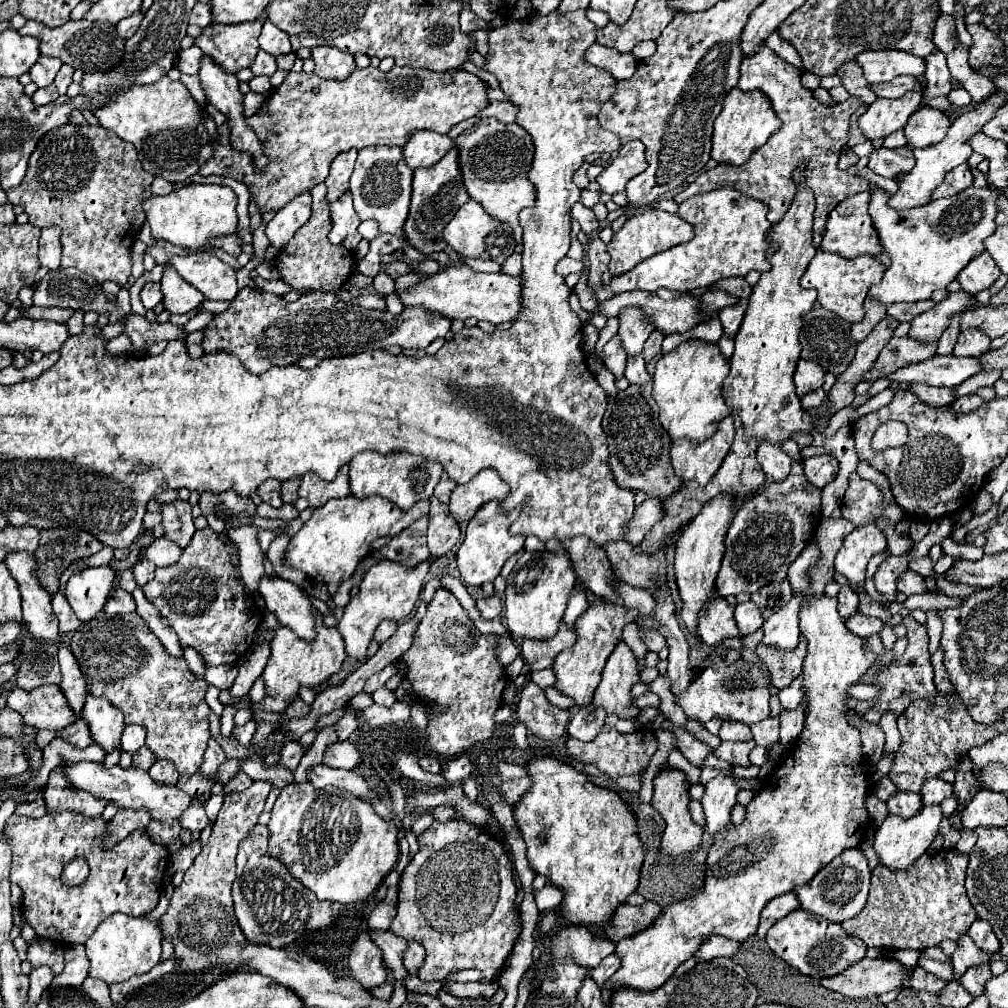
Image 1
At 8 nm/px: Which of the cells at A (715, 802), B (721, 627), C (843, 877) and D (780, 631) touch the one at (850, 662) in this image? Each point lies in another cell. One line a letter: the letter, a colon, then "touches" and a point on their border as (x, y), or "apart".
A: touches (721, 830)
B: apart
C: touches (824, 866)
D: touches (798, 619)

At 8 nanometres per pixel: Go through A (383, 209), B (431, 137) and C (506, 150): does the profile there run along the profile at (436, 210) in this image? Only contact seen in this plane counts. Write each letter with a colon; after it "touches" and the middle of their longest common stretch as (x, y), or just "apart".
A: touches (409, 203)
B: touches (437, 162)
C: touches (461, 174)

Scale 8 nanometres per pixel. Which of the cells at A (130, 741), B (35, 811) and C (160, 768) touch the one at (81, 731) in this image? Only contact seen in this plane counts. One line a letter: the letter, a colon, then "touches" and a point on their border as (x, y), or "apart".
A: apart
B: apart
C: apart

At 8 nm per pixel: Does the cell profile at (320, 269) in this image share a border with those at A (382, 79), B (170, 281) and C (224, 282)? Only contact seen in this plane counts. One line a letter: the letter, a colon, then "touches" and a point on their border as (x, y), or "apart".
A: touches (316, 184)
B: apart
C: apart

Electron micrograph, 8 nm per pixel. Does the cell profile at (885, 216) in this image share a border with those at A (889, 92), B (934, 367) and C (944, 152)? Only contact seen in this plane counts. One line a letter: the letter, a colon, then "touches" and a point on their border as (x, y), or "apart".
A: apart
B: apart
C: touches (905, 209)

